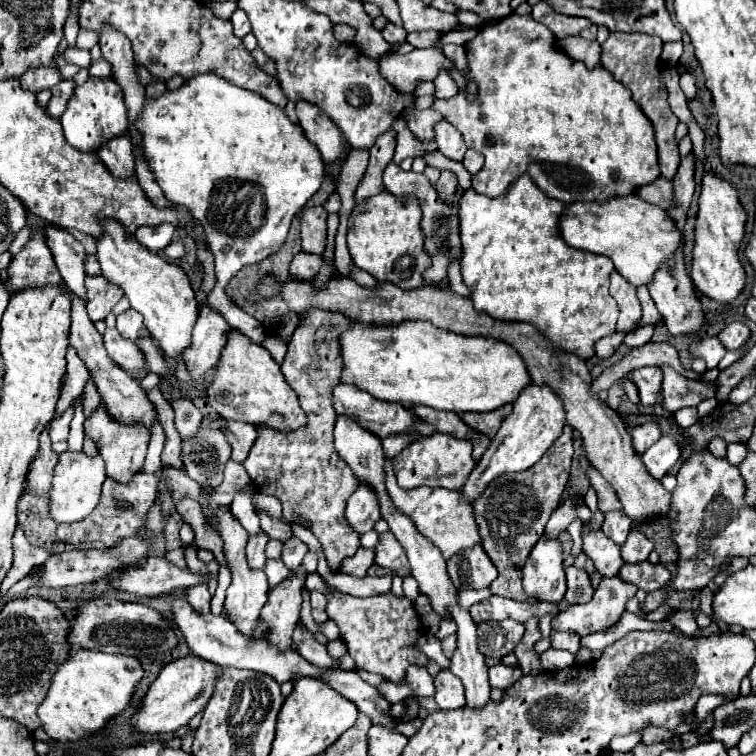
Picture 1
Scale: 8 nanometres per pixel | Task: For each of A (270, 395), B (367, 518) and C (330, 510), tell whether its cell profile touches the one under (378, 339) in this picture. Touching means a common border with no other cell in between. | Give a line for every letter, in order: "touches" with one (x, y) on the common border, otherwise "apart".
A: apart
B: apart
C: touches (341, 349)

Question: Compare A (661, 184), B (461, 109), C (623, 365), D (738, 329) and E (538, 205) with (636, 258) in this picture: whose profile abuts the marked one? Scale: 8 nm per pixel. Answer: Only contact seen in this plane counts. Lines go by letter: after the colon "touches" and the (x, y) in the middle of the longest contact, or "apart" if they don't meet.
A: touches (650, 202)
B: touches (601, 203)
C: apart
D: apart
E: touches (580, 248)

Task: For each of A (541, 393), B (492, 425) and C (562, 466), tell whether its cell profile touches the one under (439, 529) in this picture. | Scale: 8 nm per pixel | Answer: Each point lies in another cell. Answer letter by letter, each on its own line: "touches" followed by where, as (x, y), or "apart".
A: touches (464, 500)
B: apart
C: touches (476, 524)

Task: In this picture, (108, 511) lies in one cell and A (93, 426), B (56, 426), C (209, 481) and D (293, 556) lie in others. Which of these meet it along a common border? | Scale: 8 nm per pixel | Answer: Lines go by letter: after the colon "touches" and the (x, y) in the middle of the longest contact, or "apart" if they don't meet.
A: touches (126, 482)
B: apart
C: apart
D: apart

